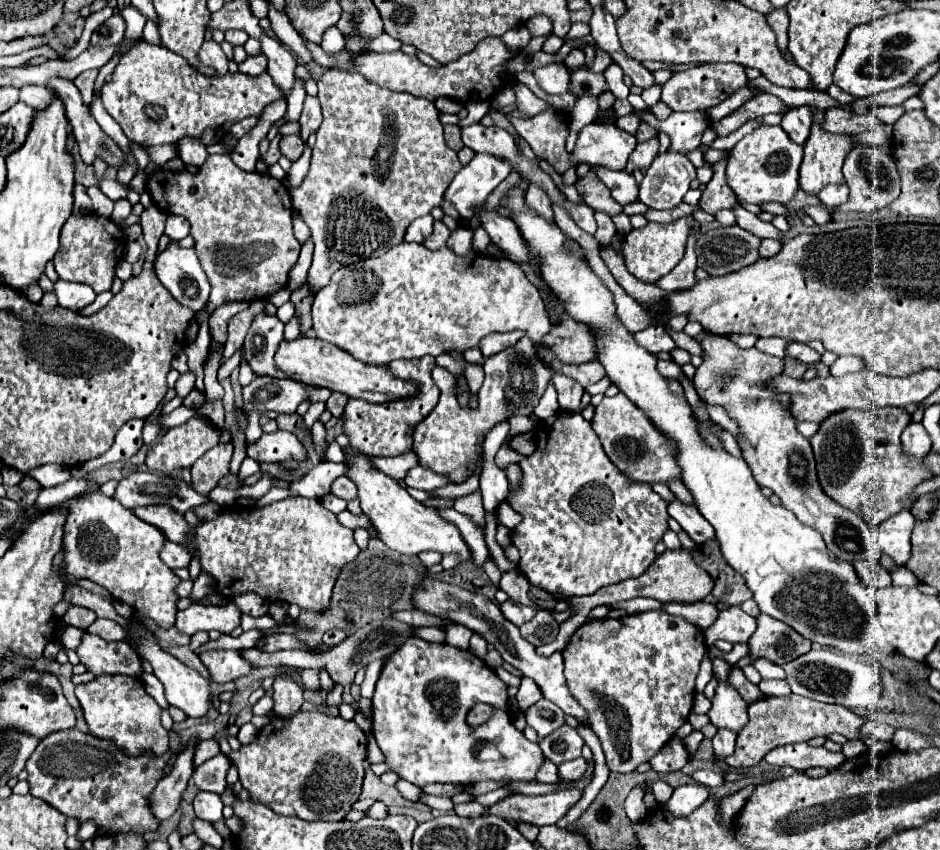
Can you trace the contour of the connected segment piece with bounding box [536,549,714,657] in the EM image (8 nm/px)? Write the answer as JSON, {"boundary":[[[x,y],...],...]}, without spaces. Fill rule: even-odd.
{"boundary":[[[666,549],[662,555],[658,555],[654,559],[654,563],[636,579],[626,579],[622,583],[616,583],[616,585],[606,585],[602,587],[600,591],[596,591],[596,595],[586,595],[586,597],[566,597],[564,601],[568,603],[568,607],[572,609],[572,617],[568,621],[562,623],[560,627],[560,633],[556,637],[554,643],[550,645],[542,645],[536,649],[538,655],[542,657],[550,657],[554,651],[562,651],[566,647],[566,643],[570,641],[570,637],[574,635],[574,631],[588,621],[588,615],[594,607],[598,605],[610,605],[610,603],[620,603],[620,601],[628,601],[628,599],[634,599],[634,597],[652,597],[652,599],[658,599],[662,603],[670,603],[670,601],[682,601],[682,603],[692,603],[692,601],[702,601],[710,591],[712,591],[712,579],[710,575],[700,569],[696,563],[694,563],[694,557],[688,549]]]}

